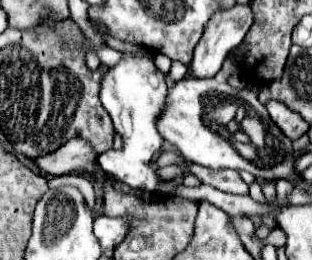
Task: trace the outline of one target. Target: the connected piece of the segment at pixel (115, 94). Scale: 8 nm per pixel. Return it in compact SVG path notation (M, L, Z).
M123 54L123 60L117 66L109 68L101 84L101 102L113 120L115 132L123 138L123 148L101 154L99 166L103 168L105 174L119 178L131 188L143 192L159 192L165 198L175 200L179 198L175 192L179 182L161 180L157 172L151 168L153 154L159 152L163 146L163 138L157 132L157 118L161 118L165 110L165 98L167 98L167 84L163 74L157 72L153 60L135 54Z

